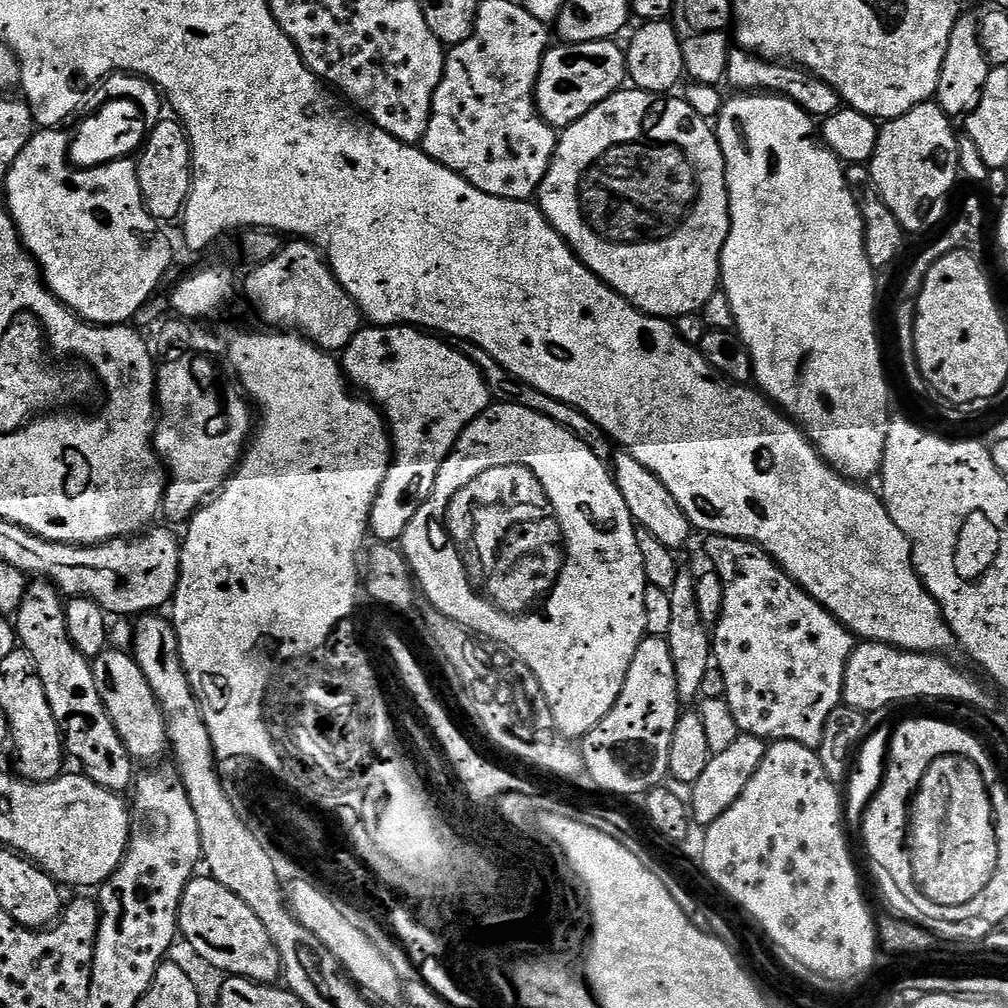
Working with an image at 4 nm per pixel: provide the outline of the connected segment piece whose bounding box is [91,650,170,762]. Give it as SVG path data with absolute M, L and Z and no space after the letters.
M106 650L91 661L91 666L104 708L133 761L156 760L164 751L167 753L170 745L164 711L156 701L146 674L142 674L135 655L124 650Z

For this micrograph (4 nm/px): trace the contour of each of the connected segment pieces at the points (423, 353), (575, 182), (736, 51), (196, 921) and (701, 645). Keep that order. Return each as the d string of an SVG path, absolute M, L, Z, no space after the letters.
M364 326L342 353L342 367L349 385L366 394L367 399L380 409L392 442L392 464L388 467L372 507L370 532L373 537L376 536L377 541L396 542L403 537L414 514L418 514L425 502L433 499L432 491L436 492L438 488L438 470L442 470L442 462L452 453L458 438L468 425L473 424L490 407L490 393L479 363L463 356L458 349L451 348L447 343L451 344L447 339L415 326Z
M621 90L606 98L606 102L594 106L590 114L578 118L578 122L574 122L559 133L552 161L546 170L546 178L540 183L538 207L550 222L550 226L554 226L554 230L558 230L560 237L572 247L576 257L603 284L609 284L619 296L629 300L639 312L644 312L647 316L665 318L700 312L721 287L720 259L732 225L728 209L728 175L724 169L724 155L713 125L705 116L698 114L698 110L694 110L694 106L690 106L687 100L676 94L628 91Z
M739 46L733 47L728 53L724 80L730 87L736 88L732 90L740 94L784 96L788 100L793 100L813 118L829 116L842 107L838 93L822 77L809 72L807 67L797 66L791 62L773 62L752 50L745 50Z
M194 878L186 886L184 897L180 903L179 931L188 939L188 944L208 964L221 968L228 976L245 976L257 984L270 984L279 981L282 976L280 955L266 934L266 926L226 886L211 878Z
M682 574L676 579L676 585L670 593L670 612L674 614L674 622L670 622L666 639L670 646L670 654L674 654L674 674L678 682L680 702L684 706L697 703L696 695L701 695L706 674L714 664L712 636L709 625L708 628L704 625L704 616L700 613L701 597L696 591L696 583L697 581L688 577L688 574Z

